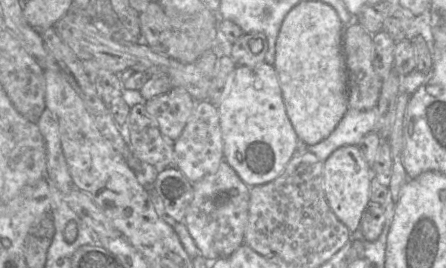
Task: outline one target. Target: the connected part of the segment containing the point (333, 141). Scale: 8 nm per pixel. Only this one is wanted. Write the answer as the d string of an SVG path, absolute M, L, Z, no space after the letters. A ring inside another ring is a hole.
M376 106L365 111L348 108L333 132L316 145L307 145L307 151L324 162L342 146L357 146L367 133L376 130L377 113Z

